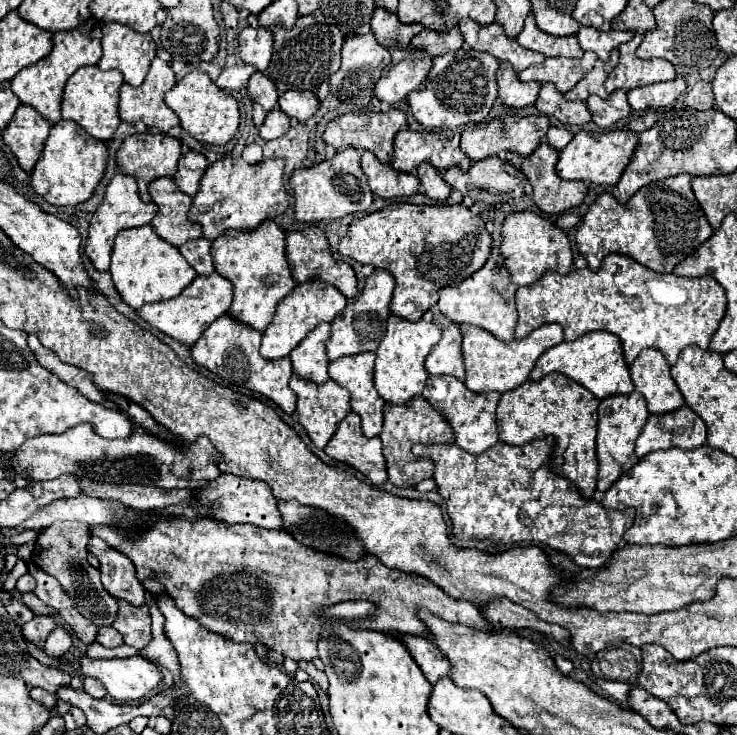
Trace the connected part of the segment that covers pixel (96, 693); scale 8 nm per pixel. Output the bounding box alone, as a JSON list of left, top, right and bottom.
[84,677,106,697]

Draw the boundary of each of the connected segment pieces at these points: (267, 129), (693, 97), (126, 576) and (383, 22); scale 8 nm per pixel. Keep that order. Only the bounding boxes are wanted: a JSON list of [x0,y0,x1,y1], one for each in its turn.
[[260,109,290,141],[684,81,714,109],[88,537,146,605],[370,7,422,47]]

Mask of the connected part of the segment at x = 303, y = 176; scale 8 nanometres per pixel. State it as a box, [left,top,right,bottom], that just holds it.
[290,147,374,223]

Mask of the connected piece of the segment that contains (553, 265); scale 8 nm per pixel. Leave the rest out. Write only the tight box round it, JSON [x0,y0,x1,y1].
[500,211,572,285]

